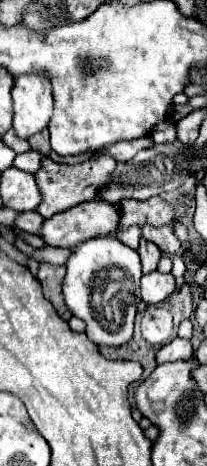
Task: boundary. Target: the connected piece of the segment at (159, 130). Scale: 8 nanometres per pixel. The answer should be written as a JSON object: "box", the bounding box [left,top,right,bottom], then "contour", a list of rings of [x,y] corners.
{"box":[151,120,177,144],"contour":[[[170,120],[160,122],[155,126],[151,137],[156,144],[171,143],[177,139],[175,124]]]}

